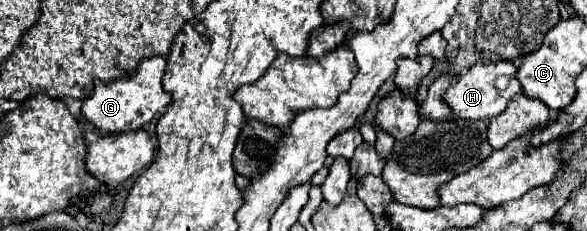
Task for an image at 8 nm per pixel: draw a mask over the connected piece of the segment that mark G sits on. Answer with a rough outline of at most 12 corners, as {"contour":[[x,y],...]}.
{"contour":[[163,57],[81,105],[101,133],[137,131],[171,103]]}

